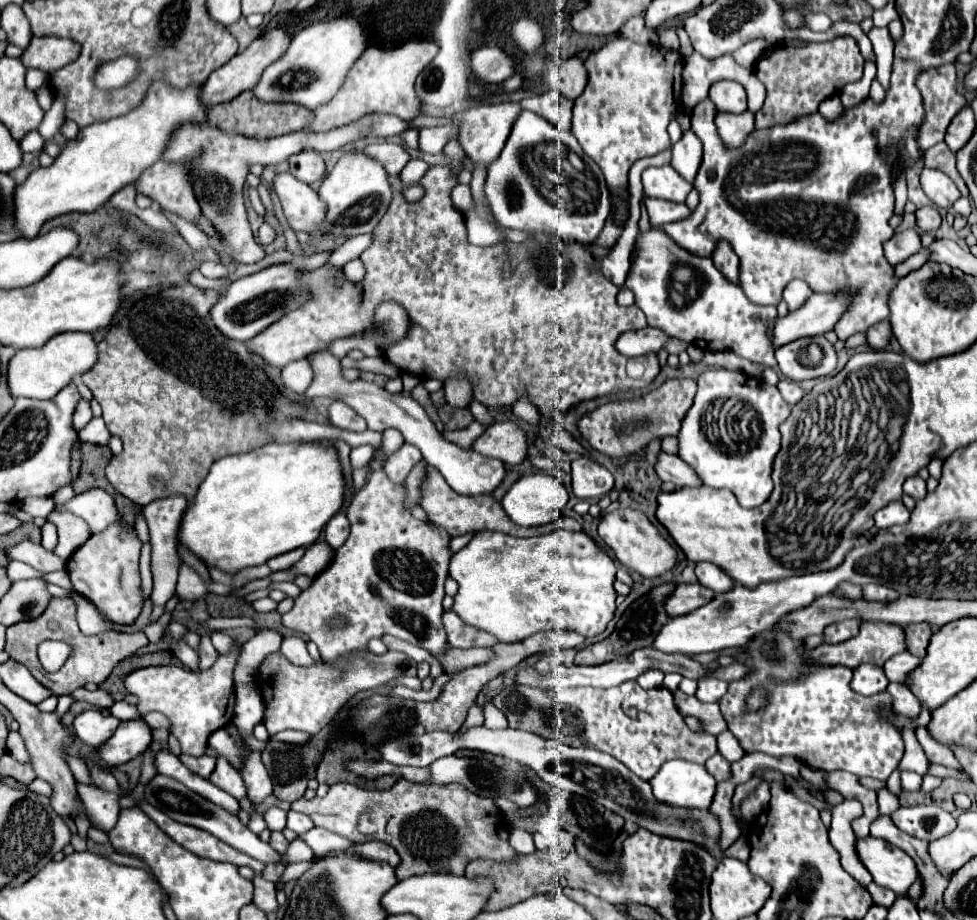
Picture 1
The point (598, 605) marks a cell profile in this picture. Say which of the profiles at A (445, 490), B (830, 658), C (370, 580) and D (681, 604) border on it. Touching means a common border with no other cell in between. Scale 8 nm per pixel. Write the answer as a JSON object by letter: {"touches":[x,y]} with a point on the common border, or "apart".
{"A":{"touches":[542,534]},"B":"apart","C":{"touches":[448,564]},"D":"apart"}

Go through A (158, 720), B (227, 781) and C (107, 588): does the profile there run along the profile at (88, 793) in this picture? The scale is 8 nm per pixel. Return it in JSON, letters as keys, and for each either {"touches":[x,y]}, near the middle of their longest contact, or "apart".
{"A":"apart","B":"apart","C":"apart"}

